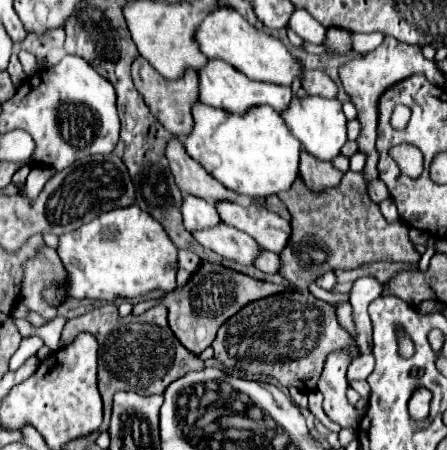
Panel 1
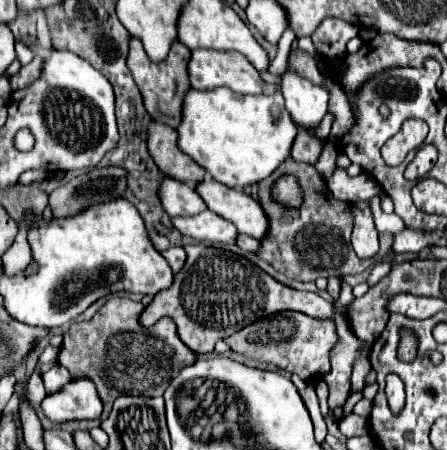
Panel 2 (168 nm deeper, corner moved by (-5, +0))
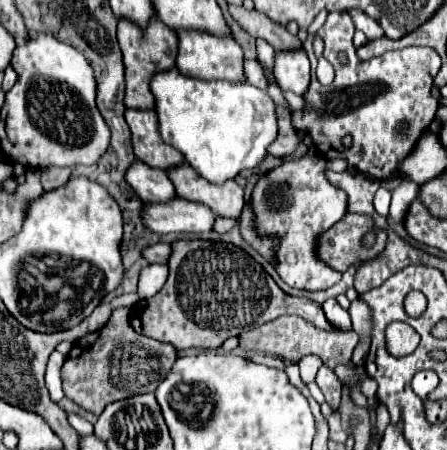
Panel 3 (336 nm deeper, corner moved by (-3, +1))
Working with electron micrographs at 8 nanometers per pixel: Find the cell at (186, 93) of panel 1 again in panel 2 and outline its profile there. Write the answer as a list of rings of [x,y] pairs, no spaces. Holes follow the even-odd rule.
[[[137,38],[129,40],[129,54],[127,54],[127,68],[131,70],[135,84],[139,86],[139,92],[143,96],[143,106],[149,112],[149,116],[153,120],[161,120],[173,128],[179,126],[181,122],[181,104],[183,104],[183,96],[185,92],[191,88],[189,86],[189,76],[187,76],[187,62],[189,62],[191,50],[185,48],[179,40],[175,40],[171,44],[171,50],[167,54],[165,60],[161,60],[161,64],[151,62],[149,56],[145,54],[141,42]]]

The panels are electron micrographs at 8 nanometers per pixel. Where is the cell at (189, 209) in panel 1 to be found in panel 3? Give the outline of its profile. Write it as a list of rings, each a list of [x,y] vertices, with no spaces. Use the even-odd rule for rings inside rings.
[[[141,161],[131,163],[125,179],[145,203],[169,203],[177,197],[173,181],[167,177],[167,171],[147,167]]]

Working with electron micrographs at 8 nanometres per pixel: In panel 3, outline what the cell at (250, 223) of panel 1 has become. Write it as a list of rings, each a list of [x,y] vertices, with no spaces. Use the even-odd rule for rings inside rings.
[[[187,163],[173,167],[169,171],[169,177],[179,197],[187,201],[205,203],[221,217],[231,217],[231,219],[241,217],[241,211],[245,205],[245,193],[243,193],[243,187],[239,187],[235,181],[223,183],[223,185],[209,183]]]

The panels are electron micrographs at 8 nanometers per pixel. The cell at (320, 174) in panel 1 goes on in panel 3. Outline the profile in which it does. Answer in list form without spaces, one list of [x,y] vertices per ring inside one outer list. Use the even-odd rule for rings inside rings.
[[[279,107],[279,139],[271,145],[271,155],[285,157],[293,153],[301,145],[301,137],[295,133],[295,127],[291,123],[291,113]]]

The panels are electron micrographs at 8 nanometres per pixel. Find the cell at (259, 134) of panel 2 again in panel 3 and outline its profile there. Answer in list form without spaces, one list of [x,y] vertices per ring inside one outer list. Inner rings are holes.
[[[169,69],[153,77],[151,91],[157,101],[155,111],[159,115],[159,131],[163,141],[179,149],[187,163],[191,163],[191,167],[211,183],[221,185],[229,179],[235,179],[245,169],[259,167],[267,157],[269,145],[277,139],[277,103],[267,95],[267,91],[249,83],[199,81],[179,73],[179,69]]]

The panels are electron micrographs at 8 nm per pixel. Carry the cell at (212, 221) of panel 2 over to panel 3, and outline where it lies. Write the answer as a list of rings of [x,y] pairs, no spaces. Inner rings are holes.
[[[173,199],[171,203],[147,203],[145,207],[145,225],[155,233],[205,233],[211,231],[215,223],[215,213],[201,203],[193,203],[187,199]]]

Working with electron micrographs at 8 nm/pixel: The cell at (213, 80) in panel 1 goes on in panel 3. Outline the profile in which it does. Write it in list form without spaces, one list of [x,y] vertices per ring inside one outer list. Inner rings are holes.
[[[181,31],[179,33],[179,55],[177,55],[177,69],[201,81],[229,81],[229,83],[245,83],[243,71],[243,51],[233,39],[219,39],[209,33],[199,31]]]

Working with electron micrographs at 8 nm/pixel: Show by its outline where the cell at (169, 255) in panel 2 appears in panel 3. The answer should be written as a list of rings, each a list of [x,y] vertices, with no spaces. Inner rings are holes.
[[[157,243],[157,245],[151,245],[147,247],[147,251],[143,251],[143,257],[149,261],[149,263],[159,263],[159,265],[165,265],[171,257],[171,245],[165,245],[165,243]]]

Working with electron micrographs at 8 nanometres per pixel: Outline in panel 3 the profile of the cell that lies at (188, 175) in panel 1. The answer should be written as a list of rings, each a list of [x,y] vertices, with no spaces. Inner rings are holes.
[[[127,109],[125,119],[131,127],[133,151],[139,161],[147,163],[149,167],[159,167],[167,171],[183,163],[183,155],[175,147],[163,143],[157,113],[153,109],[149,111]]]

